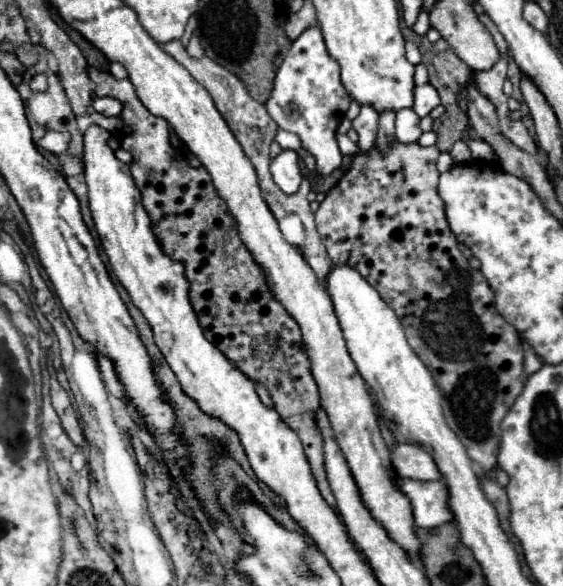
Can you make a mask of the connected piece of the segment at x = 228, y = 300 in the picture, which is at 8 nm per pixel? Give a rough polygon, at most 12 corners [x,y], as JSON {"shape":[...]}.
{"shape":[[128,78],[120,147],[206,338],[304,444],[324,500],[320,406],[302,332],[274,302],[208,170]]}

